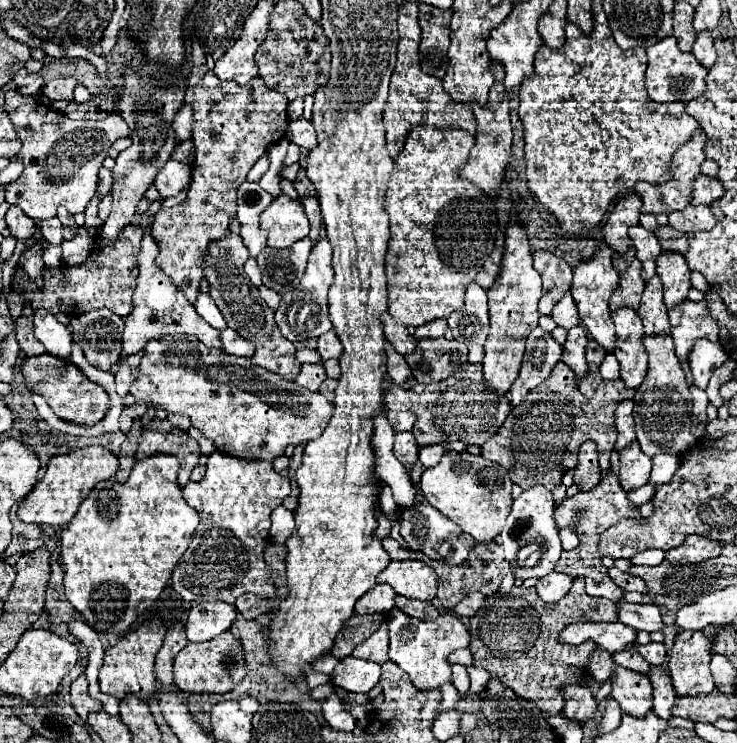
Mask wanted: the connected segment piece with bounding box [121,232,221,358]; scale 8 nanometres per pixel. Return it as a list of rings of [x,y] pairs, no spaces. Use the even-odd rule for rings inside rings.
[[[145,232],[143,240],[141,240],[139,258],[137,258],[139,276],[137,276],[137,286],[135,286],[135,292],[133,292],[133,310],[125,318],[123,354],[121,354],[121,358],[127,358],[129,354],[135,354],[135,352],[143,350],[145,344],[151,338],[173,336],[173,334],[193,334],[205,346],[213,346],[213,348],[221,350],[221,338],[219,338],[221,332],[215,330],[215,328],[211,328],[195,312],[193,304],[189,304],[187,298],[183,298],[183,294],[179,294],[179,288],[171,282],[171,278],[167,278],[167,274],[163,274],[163,270],[159,270],[159,266],[155,262],[157,254],[159,254],[159,246],[157,246],[155,238],[151,236],[151,232]]]

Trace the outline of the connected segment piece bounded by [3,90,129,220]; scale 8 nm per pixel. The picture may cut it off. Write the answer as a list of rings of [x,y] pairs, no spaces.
[[[9,90],[5,94],[5,106],[3,106],[15,126],[15,132],[19,134],[19,140],[23,144],[21,152],[19,152],[19,160],[23,160],[25,170],[19,176],[19,180],[15,180],[13,184],[9,184],[7,192],[5,192],[5,200],[9,204],[15,204],[23,210],[23,214],[27,214],[33,220],[47,220],[53,218],[59,206],[65,206],[69,214],[79,214],[85,210],[87,202],[95,196],[97,192],[97,172],[103,166],[103,160],[107,156],[107,150],[111,148],[111,144],[119,138],[127,138],[129,136],[129,126],[125,124],[125,120],[119,114],[111,114],[105,120],[71,120],[61,112],[51,110],[45,104],[39,104],[33,96],[23,96],[17,90]]]

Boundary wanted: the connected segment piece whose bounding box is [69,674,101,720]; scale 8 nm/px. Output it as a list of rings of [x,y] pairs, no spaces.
[[[83,674],[71,684],[69,694],[71,694],[71,704],[73,704],[73,708],[75,708],[75,712],[79,714],[81,720],[87,720],[89,712],[101,710],[101,702],[95,702],[95,698],[89,696],[89,692],[87,692],[87,680],[85,680]]]

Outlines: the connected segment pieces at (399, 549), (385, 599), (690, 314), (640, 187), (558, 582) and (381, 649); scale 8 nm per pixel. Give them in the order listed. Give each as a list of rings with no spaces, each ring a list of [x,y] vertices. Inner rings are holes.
[[[389,536],[389,538],[383,538],[381,542],[383,542],[383,548],[387,550],[387,554],[391,556],[391,560],[416,559],[416,560],[424,561],[431,568],[435,566],[435,562],[441,562],[441,560],[440,561],[431,560],[430,558],[428,558],[428,556],[426,556],[422,552],[414,552],[409,550],[409,548],[403,548],[403,546],[401,546],[401,544],[397,542],[397,540],[393,540],[391,536]]]
[[[377,584],[367,594],[363,594],[357,604],[357,614],[387,614],[395,606],[395,590],[387,584]]]
[[[683,302],[669,310],[671,322],[671,338],[675,342],[675,354],[681,362],[687,360],[693,344],[701,338],[715,342],[719,338],[719,328],[711,320],[707,310],[707,302]]]
[[[695,130],[695,134],[671,156],[671,162],[669,162],[669,170],[671,170],[671,178],[665,182],[665,184],[647,184],[647,182],[637,182],[635,186],[635,192],[641,196],[643,200],[643,212],[653,212],[653,214],[659,214],[659,212],[675,212],[675,210],[683,210],[689,202],[691,202],[691,186],[693,186],[693,180],[695,176],[701,172],[699,166],[701,162],[705,160],[705,134],[703,130]]]
[[[549,572],[547,576],[539,578],[535,588],[537,588],[537,594],[541,596],[543,602],[553,604],[553,602],[561,600],[569,592],[571,584],[573,584],[573,578],[569,578],[567,574],[563,574],[563,572]]]
[[[383,622],[369,640],[365,640],[353,650],[351,656],[371,660],[377,664],[385,664],[389,660],[387,652],[389,652],[389,636],[387,636],[387,622]]]

